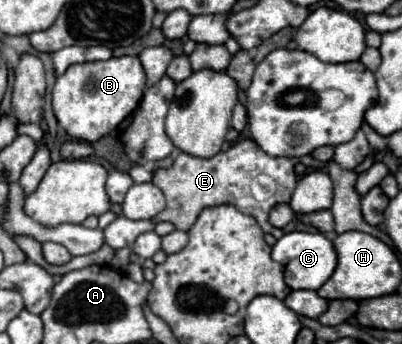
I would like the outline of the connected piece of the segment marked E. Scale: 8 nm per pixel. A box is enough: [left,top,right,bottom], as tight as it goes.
[152,138,328,238]

